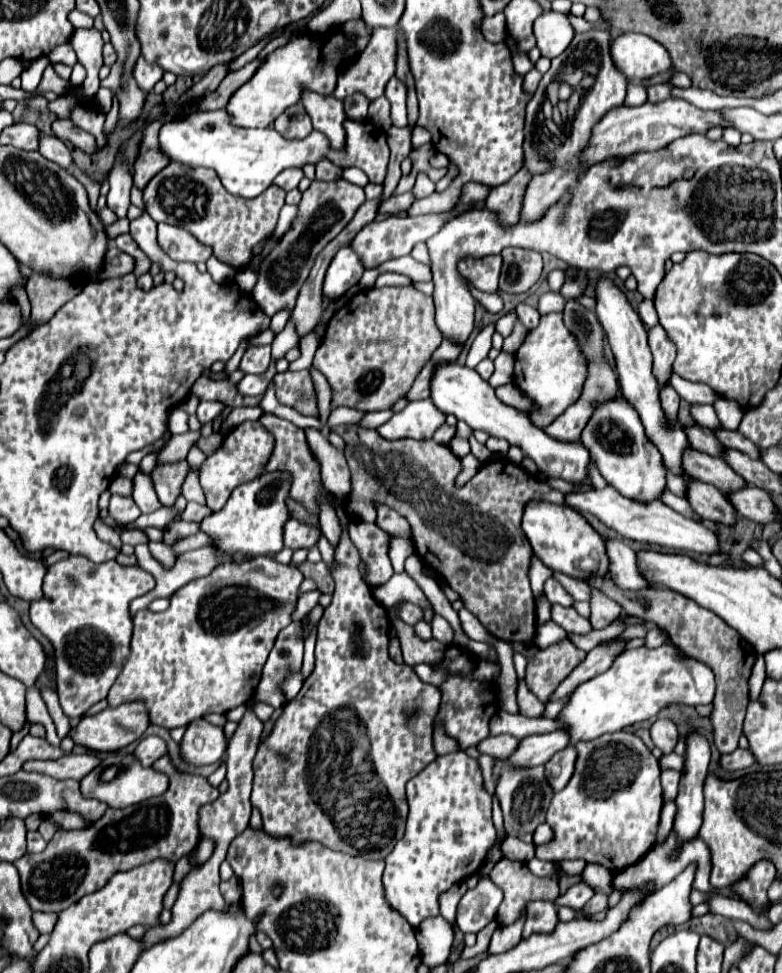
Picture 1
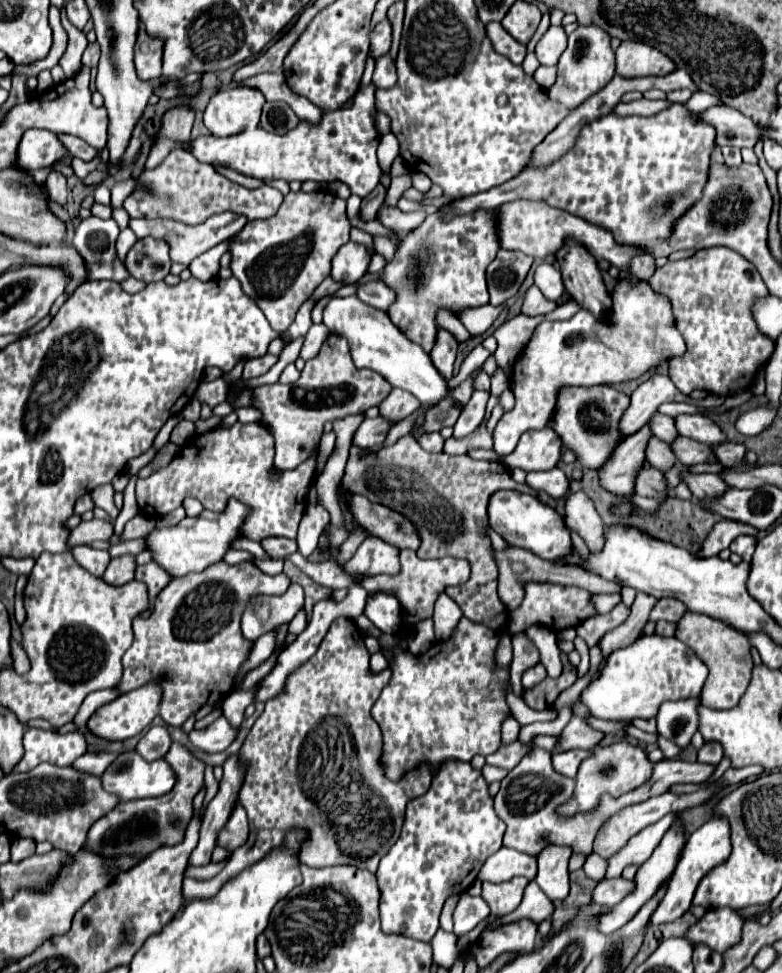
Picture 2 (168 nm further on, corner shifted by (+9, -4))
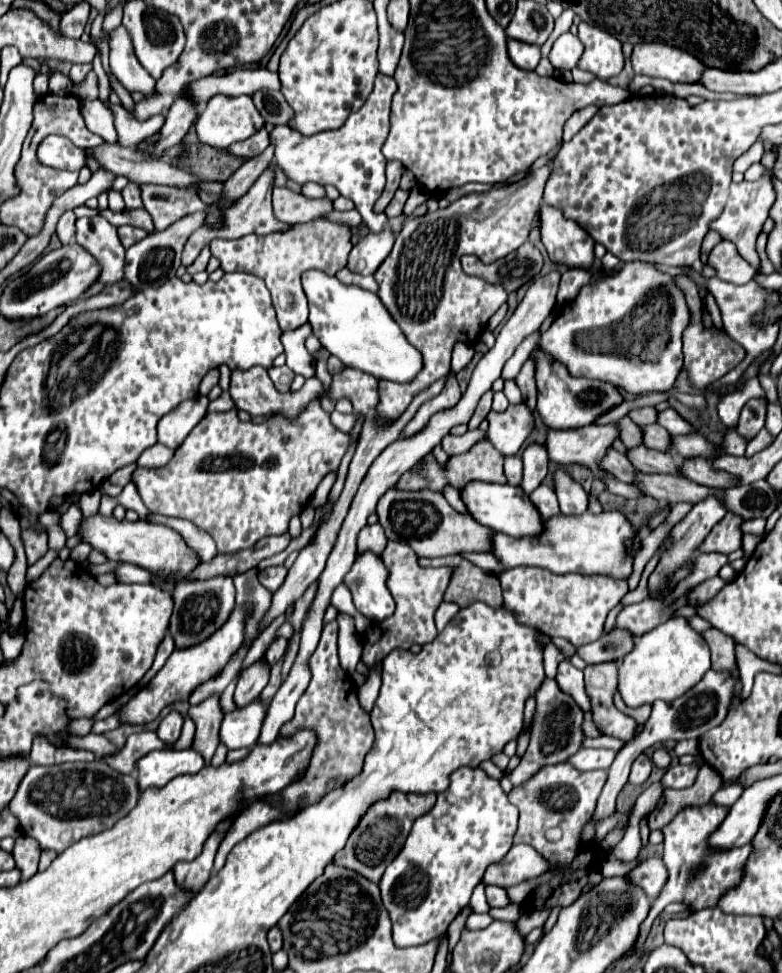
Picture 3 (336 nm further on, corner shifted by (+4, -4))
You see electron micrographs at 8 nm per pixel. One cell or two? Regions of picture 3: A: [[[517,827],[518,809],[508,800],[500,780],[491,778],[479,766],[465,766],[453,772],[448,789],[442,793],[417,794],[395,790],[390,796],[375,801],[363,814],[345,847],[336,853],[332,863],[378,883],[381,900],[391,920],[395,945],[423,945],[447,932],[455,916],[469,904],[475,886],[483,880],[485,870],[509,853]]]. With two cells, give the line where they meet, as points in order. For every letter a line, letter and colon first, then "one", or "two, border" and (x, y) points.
A: two, border (437, 794), (432, 806), (413, 822), (397, 855), (386, 866), (378, 882)

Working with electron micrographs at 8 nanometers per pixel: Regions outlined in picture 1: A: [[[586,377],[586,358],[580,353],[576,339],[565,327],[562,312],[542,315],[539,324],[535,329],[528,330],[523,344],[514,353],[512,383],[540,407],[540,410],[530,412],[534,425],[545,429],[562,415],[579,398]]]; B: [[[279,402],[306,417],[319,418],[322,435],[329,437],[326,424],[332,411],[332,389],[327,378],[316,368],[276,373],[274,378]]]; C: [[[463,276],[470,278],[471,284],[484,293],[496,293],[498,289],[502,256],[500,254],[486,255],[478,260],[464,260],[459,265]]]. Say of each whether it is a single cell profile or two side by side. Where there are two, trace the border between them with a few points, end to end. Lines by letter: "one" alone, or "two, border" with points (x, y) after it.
A: one
B: two, border (310, 369), (310, 378), (318, 400), (319, 417)
C: one

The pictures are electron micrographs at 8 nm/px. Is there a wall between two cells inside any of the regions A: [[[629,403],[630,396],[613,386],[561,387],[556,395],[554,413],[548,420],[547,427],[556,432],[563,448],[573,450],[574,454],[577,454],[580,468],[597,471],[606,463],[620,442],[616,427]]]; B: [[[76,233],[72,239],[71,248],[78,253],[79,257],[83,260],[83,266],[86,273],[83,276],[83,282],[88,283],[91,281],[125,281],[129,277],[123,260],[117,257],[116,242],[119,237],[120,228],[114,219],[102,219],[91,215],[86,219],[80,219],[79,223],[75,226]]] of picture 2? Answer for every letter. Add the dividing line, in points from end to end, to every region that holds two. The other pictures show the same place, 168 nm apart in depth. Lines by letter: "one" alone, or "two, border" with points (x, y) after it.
A: one
B: one

